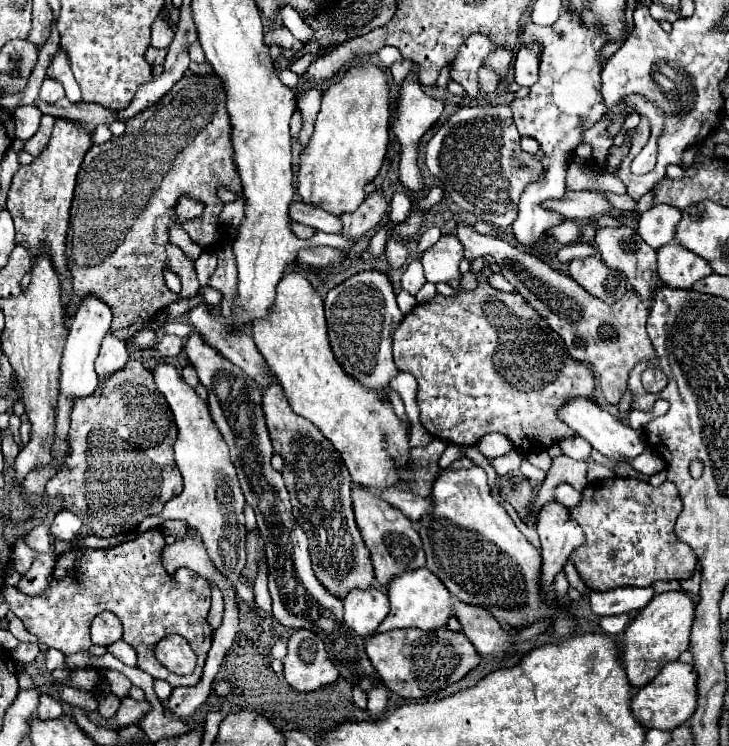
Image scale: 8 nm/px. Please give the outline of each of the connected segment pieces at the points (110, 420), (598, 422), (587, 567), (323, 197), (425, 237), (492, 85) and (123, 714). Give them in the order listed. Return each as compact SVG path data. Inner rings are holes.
M129 361L111 379L105 389L87 399L77 399L71 415L69 455L61 471L47 483L47 495L61 495L63 509L83 519L83 527L99 537L113 537L135 529L145 517L157 515L163 505L181 493L181 473L175 465L173 445L177 441L177 425L163 395L159 395L151 371L141 361Z
M573 397L569 399L557 413L559 421L567 423L575 435L587 439L591 443L593 449L597 449L599 453L603 453L609 459L621 459L621 457L637 457L639 453L643 453L645 449L645 435L643 431L635 431L627 425L623 425L619 419L615 419L609 411L605 411L603 407L599 407L597 403L593 403L587 397Z
M611 477L591 481L583 489L579 505L571 507L571 517L583 527L587 543L571 555L571 563L591 591L611 591L617 587L649 587L655 579L689 579L695 571L695 551L677 539L675 521L681 513L677 487L665 481L653 487L645 479Z
M359 61L357 65L349 67L337 83L329 85L329 89L323 93L323 99L321 99L321 111L315 121L315 133L299 159L297 191L301 195L301 201L319 205L325 211L331 211L333 215L355 211L363 203L363 199L365 199L363 187L377 177L377 173L383 165L385 153L387 153L389 105L391 103L389 103L387 71L371 61Z
M429 227L423 235L421 235L421 239L419 239L419 245L417 245L417 253L421 255L423 251L427 251L437 239L441 237L441 231L439 231L439 227Z
M489 67L482 68L482 91L484 93L493 93L498 87L499 76Z
M125 697L125 699L121 699L121 707L115 713L115 723L117 723L117 727L133 725L149 709L151 709L151 705L147 701L135 701L131 697Z

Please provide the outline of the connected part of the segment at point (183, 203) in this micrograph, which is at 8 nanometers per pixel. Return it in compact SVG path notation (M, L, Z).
M187 197L179 199L179 203L177 203L177 215L179 215L181 221L199 217L201 213L203 213L203 203L199 203L199 201L191 201L191 199L187 199Z

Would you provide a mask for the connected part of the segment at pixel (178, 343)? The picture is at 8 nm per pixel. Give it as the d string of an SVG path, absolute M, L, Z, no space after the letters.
M165 335L153 349L145 351L145 357L155 357L158 360L177 357L181 349L183 349L183 341L177 335Z

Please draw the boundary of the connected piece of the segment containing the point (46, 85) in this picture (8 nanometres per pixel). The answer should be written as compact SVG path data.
M45 77L43 79L43 85L41 85L41 91L39 91L39 99L45 101L45 103L55 103L61 97L65 97L63 85L59 81L51 79L51 77Z

